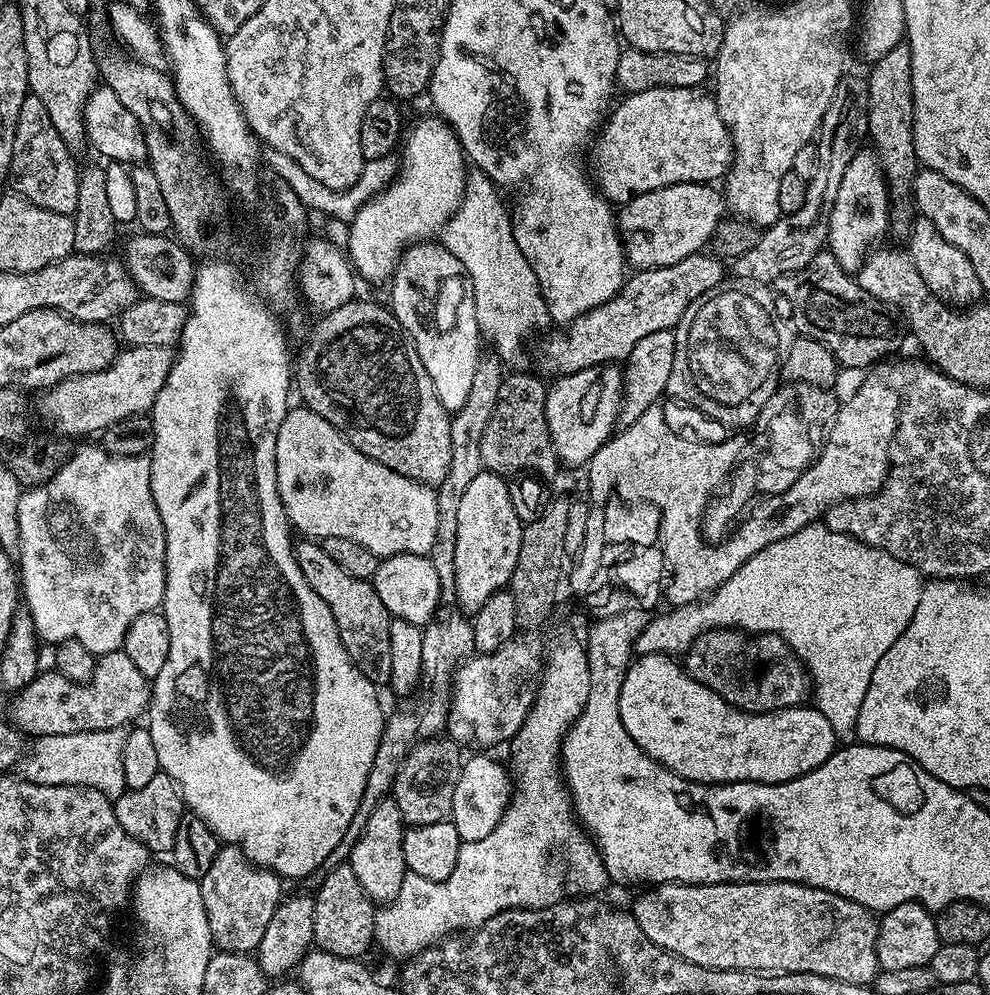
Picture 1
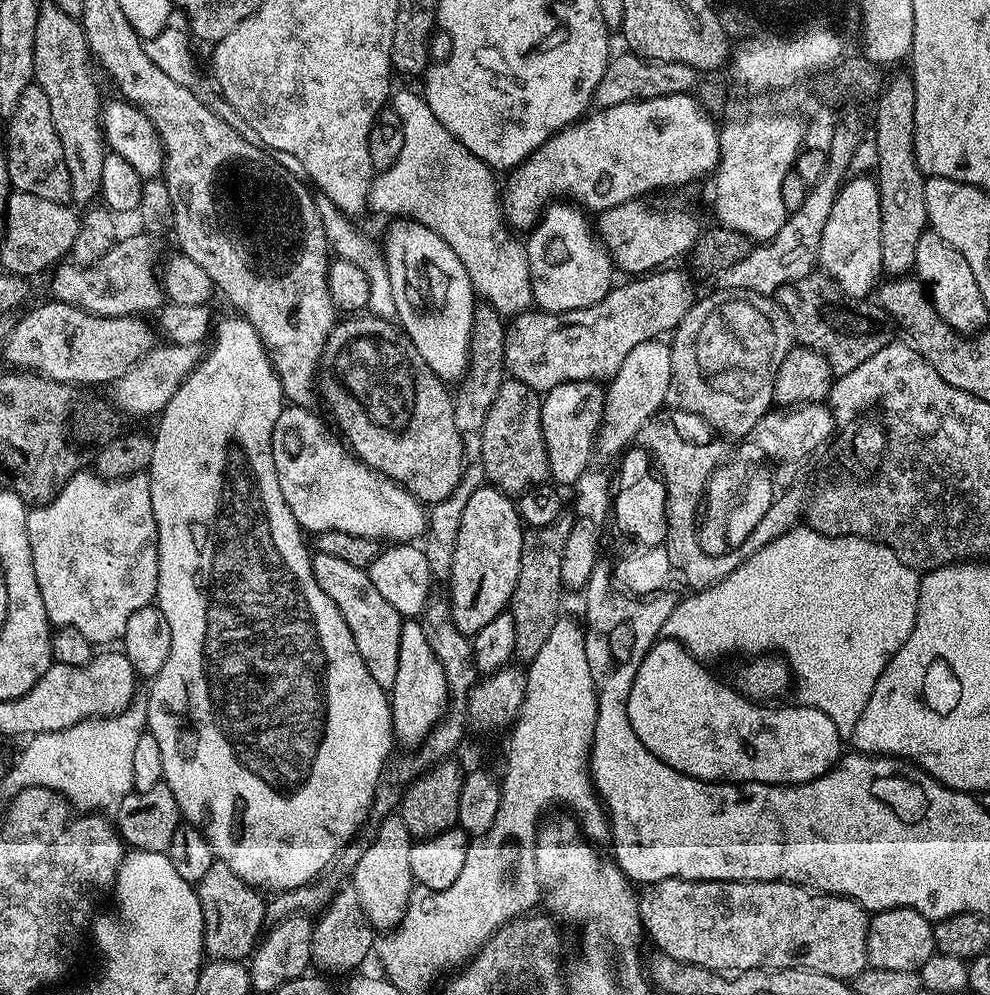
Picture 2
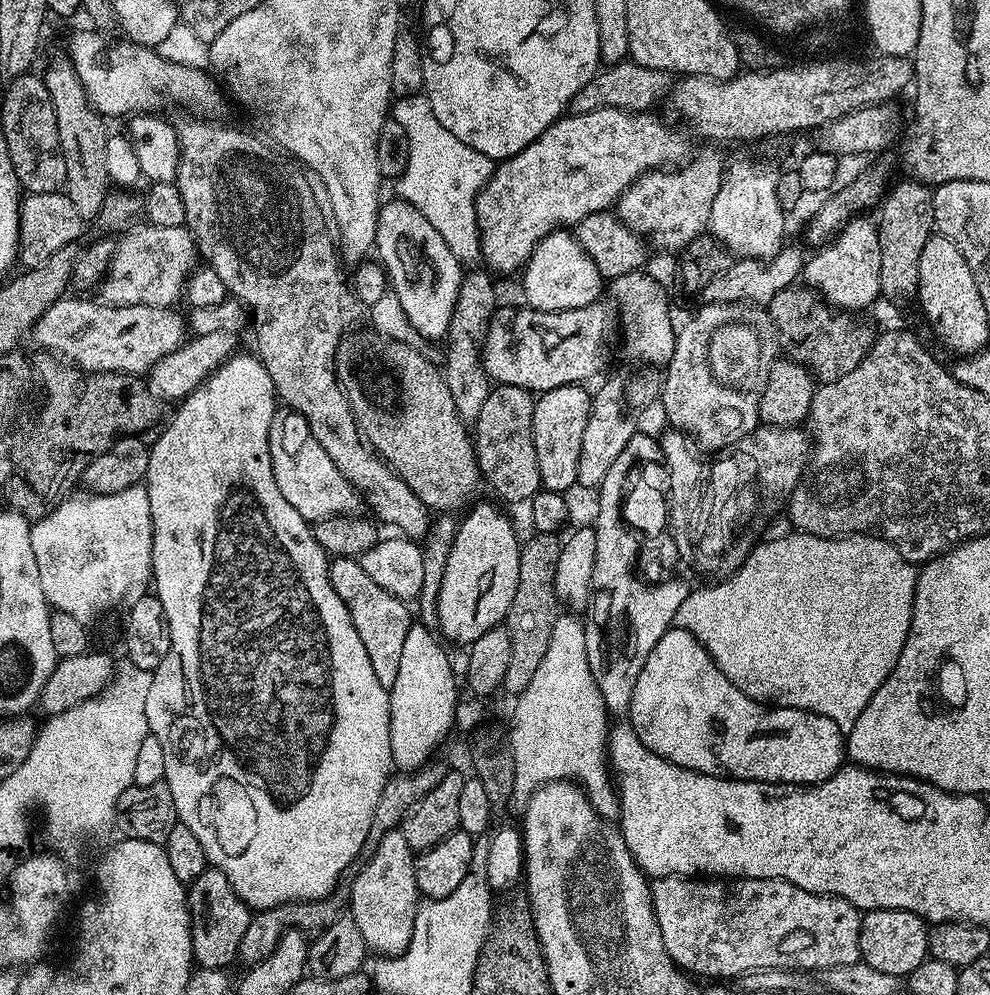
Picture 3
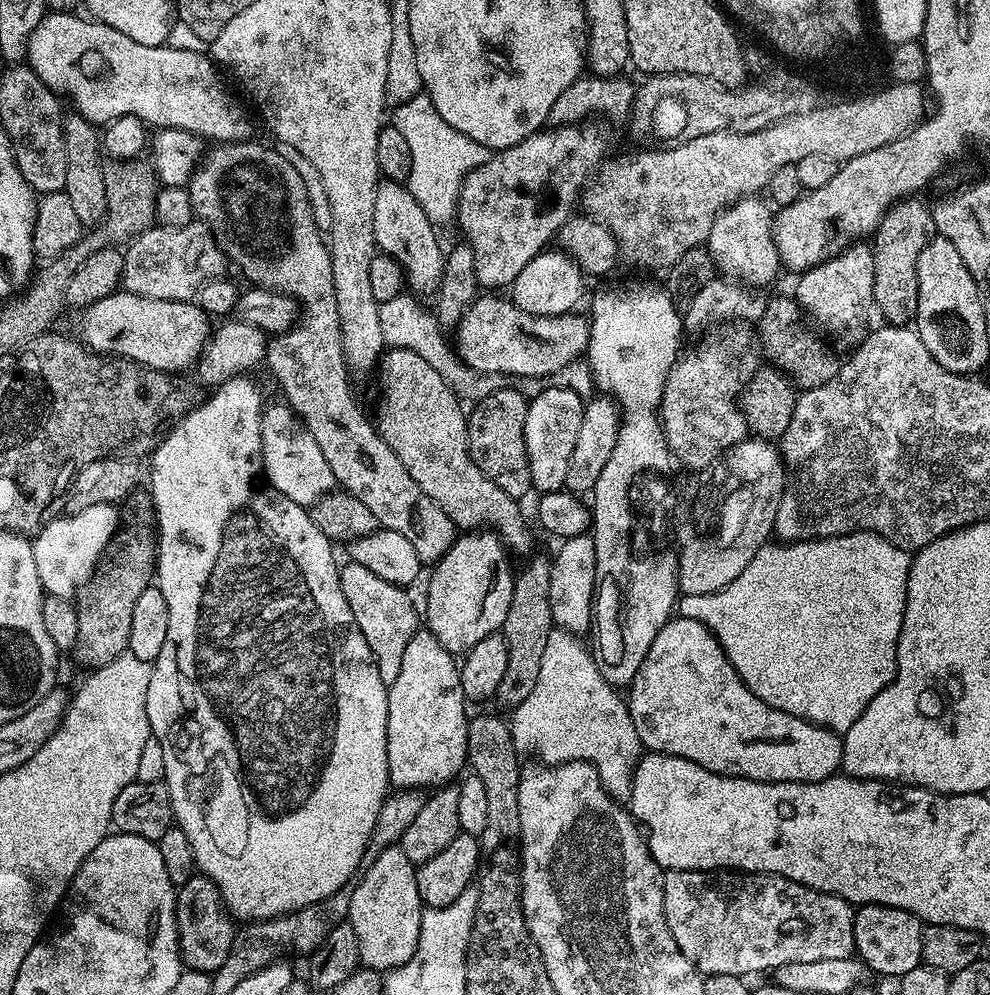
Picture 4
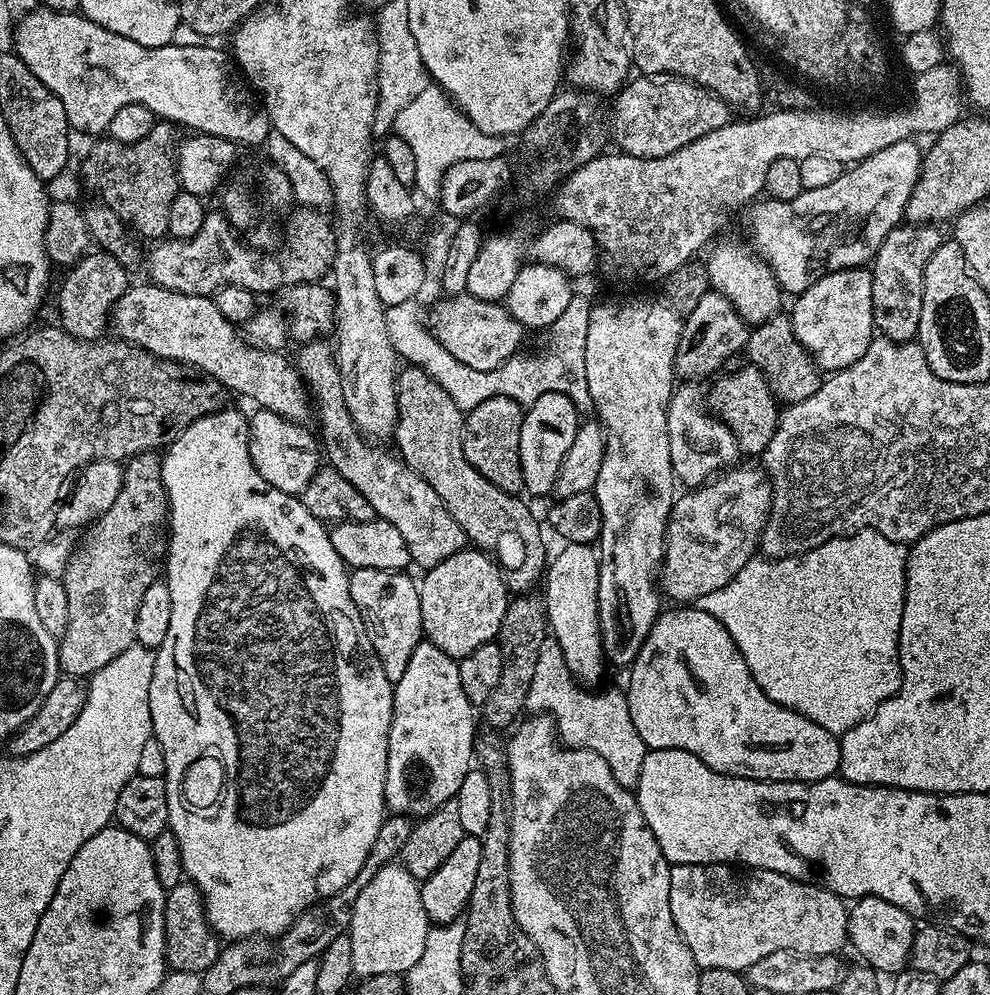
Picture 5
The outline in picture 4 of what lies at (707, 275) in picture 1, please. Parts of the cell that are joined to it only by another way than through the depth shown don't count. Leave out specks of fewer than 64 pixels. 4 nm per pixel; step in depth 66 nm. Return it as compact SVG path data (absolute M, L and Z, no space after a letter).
M500 294L479 295L465 310L454 329L454 348L460 359L476 372L508 376L552 376L588 351L589 321L575 311L561 316L526 314L511 299Z

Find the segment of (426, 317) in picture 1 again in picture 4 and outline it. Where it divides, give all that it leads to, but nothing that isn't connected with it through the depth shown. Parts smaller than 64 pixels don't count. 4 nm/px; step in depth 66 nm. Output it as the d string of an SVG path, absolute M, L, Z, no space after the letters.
M381 179L378 194L374 194L374 238L376 239L376 247L383 255L392 256L400 264L407 287L409 289L412 287L416 292L431 292L432 294L440 287L446 252L444 248L443 250L440 249L440 240L436 237L436 232L437 229L430 222L430 218L426 218L422 206L418 206L414 194L410 194L407 186L394 180Z

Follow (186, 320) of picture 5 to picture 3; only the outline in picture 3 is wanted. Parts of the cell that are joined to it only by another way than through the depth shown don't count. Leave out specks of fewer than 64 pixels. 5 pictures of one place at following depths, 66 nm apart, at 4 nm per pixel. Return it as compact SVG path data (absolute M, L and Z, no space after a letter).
M65 298L54 302L46 310L30 331L31 339L36 339L41 349L51 352L64 362L71 362L84 372L122 372L125 374L147 373L166 354L179 348L186 339L184 320L176 313L175 307L159 308L158 306L114 306L105 304L99 299L71 300Z

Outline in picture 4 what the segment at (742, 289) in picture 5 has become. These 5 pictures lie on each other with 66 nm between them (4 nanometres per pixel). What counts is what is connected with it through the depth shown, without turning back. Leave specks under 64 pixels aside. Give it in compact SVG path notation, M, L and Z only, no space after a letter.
M751 195L730 204L717 217L706 241L712 261L725 277L756 290L774 283L776 275L782 272L778 246L772 237L774 212L760 199L759 195Z

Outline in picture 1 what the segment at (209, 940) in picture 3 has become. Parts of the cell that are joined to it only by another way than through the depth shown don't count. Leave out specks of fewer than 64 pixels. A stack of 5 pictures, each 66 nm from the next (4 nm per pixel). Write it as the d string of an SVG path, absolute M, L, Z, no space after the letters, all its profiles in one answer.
M224 846L199 881L213 945L222 952L255 953L270 918L274 918L274 910L280 905L281 877L269 868L256 867L241 848Z

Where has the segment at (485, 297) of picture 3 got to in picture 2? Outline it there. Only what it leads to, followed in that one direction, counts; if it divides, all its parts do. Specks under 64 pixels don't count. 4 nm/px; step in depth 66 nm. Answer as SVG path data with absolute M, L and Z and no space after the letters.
M480 304L473 309L471 344L468 347L468 366L453 391L452 409L454 426L463 440L465 447L476 448L480 444L482 426L494 397L498 394L501 382L506 378L504 367L505 323L500 313L492 307Z

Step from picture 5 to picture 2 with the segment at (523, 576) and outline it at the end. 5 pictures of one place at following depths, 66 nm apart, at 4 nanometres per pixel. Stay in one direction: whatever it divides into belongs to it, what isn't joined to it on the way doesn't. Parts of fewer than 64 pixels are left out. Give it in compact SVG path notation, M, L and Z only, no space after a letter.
M369 314L336 323L320 355L318 396L332 411L347 447L357 460L401 484L425 506L446 499L462 480L466 467L466 447L454 426L453 393L444 388L447 388L445 381L432 373L403 330L391 320Z

